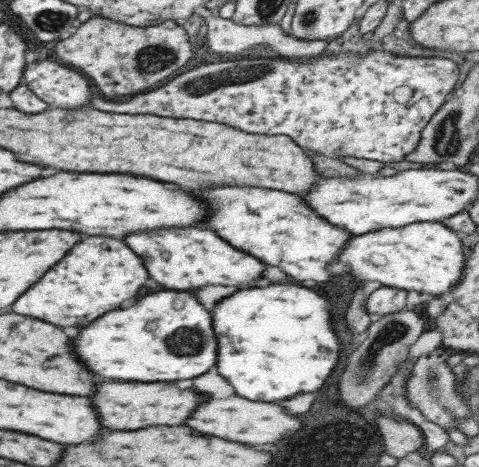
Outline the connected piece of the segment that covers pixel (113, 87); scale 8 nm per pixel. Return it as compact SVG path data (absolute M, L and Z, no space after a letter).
M90 17L76 29L74 35L58 41L54 53L64 63L90 77L104 99L111 100L118 95L140 94L162 83L190 59L192 48L186 31L174 20L148 27L132 27L104 17Z

